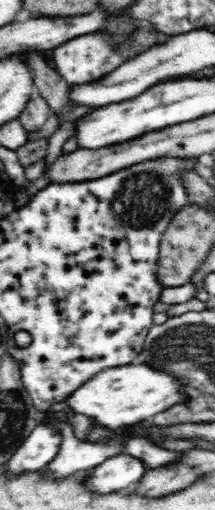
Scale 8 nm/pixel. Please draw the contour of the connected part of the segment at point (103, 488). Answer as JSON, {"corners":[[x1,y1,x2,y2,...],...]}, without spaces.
{"corners":[[128,454,112,456,110,460,102,462,92,470,90,478,86,480,86,486,90,488,90,492,96,492,96,494,126,490,140,480,144,470,146,470,144,464,140,464,136,458]]}

